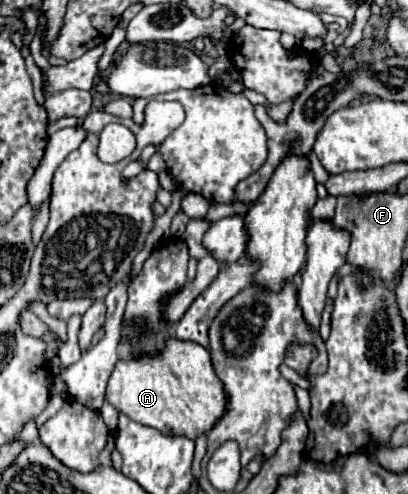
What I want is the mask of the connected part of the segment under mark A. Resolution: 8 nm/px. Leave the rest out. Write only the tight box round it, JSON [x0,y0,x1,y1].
[106,338,228,440]

